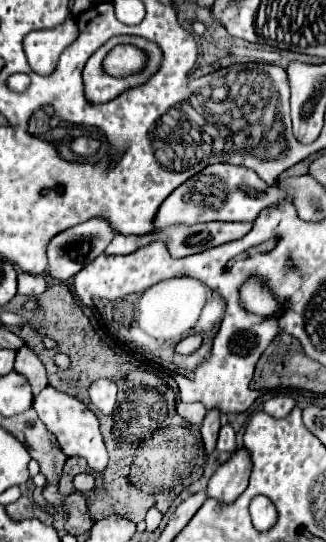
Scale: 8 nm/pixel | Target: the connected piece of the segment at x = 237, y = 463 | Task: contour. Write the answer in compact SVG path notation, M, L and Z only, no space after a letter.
M245 447L233 451L231 457L209 479L207 495L217 501L231 503L235 497L239 497L245 491L249 483L251 467L253 467L251 453Z

